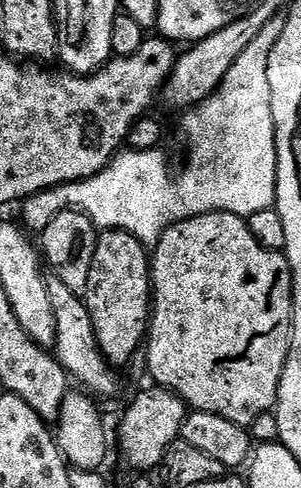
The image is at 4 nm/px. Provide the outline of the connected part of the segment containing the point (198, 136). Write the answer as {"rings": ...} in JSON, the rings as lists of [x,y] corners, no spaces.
{"rings":[[[284,17],[271,19],[259,36],[243,48],[243,56],[231,64],[217,90],[199,105],[184,111],[181,126],[189,137],[189,163],[178,182],[172,182],[168,172],[161,170],[165,162],[160,153],[140,151],[136,158],[141,170],[129,170],[130,155],[118,152],[105,169],[86,182],[65,182],[53,190],[43,190],[26,198],[20,207],[24,229],[43,231],[59,212],[80,210],[102,231],[126,230],[146,248],[152,248],[173,223],[184,222],[187,218],[204,214],[248,216],[274,209],[277,200],[277,125],[271,108],[267,64],[284,27]]]}

